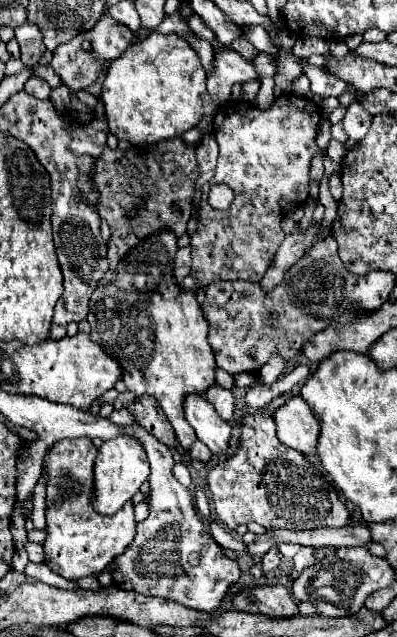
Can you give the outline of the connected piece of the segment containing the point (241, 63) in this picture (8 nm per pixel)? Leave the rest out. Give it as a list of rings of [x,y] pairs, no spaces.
[[[215,50],[215,68],[207,76],[207,90],[213,98],[213,102],[223,104],[227,102],[227,94],[231,92],[231,86],[235,82],[249,82],[249,80],[259,80],[253,64],[245,60],[239,52],[235,50]]]

